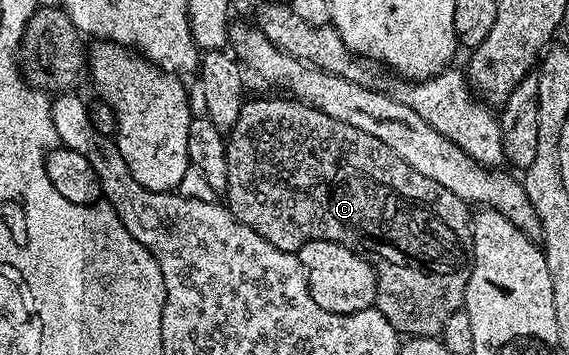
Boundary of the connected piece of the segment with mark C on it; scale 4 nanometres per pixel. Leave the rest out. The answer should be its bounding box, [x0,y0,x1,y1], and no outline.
[225,99,473,338]

